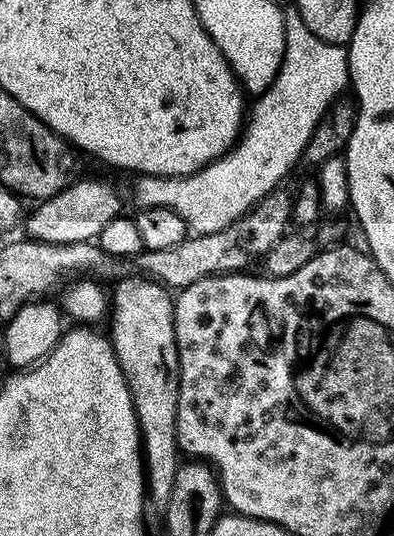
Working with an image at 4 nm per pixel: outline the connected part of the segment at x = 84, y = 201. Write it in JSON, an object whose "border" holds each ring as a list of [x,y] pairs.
{"border":[[[75,180],[67,189],[39,200],[34,210],[24,217],[25,236],[44,244],[93,242],[123,212],[122,193],[110,181]]]}

